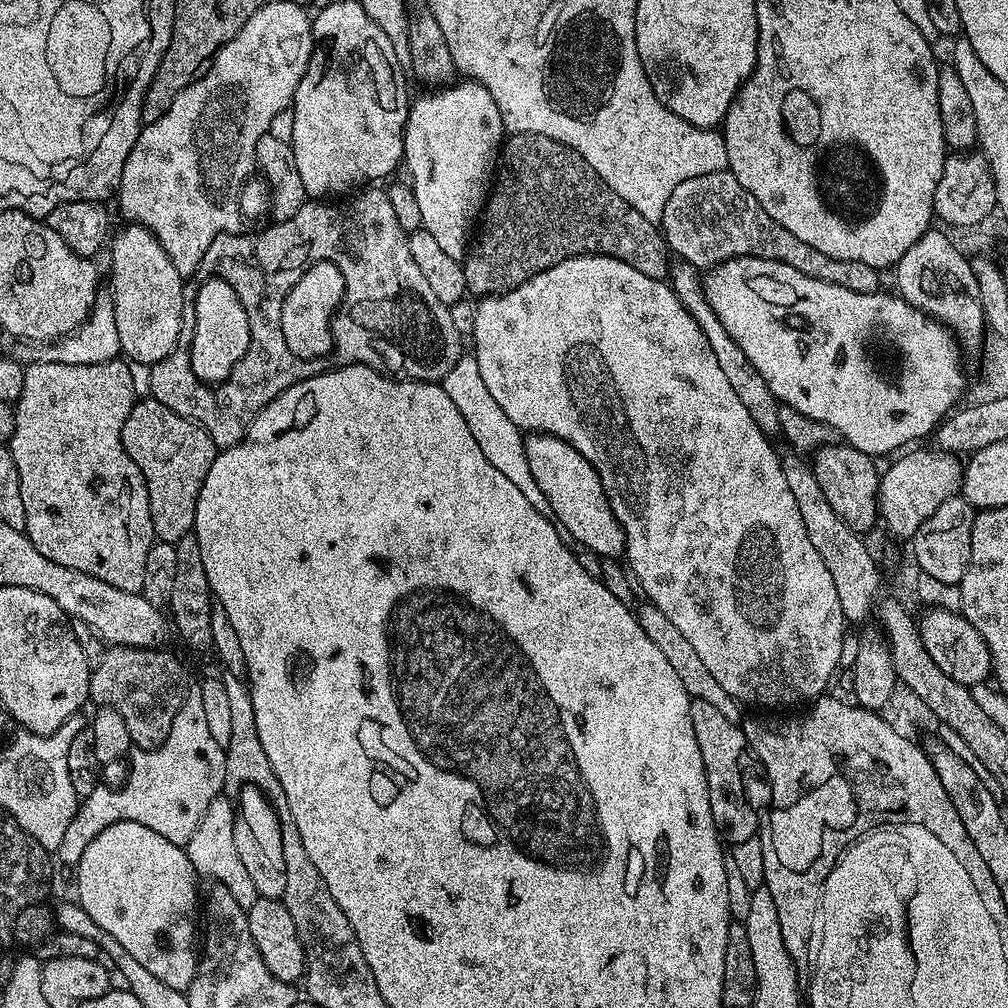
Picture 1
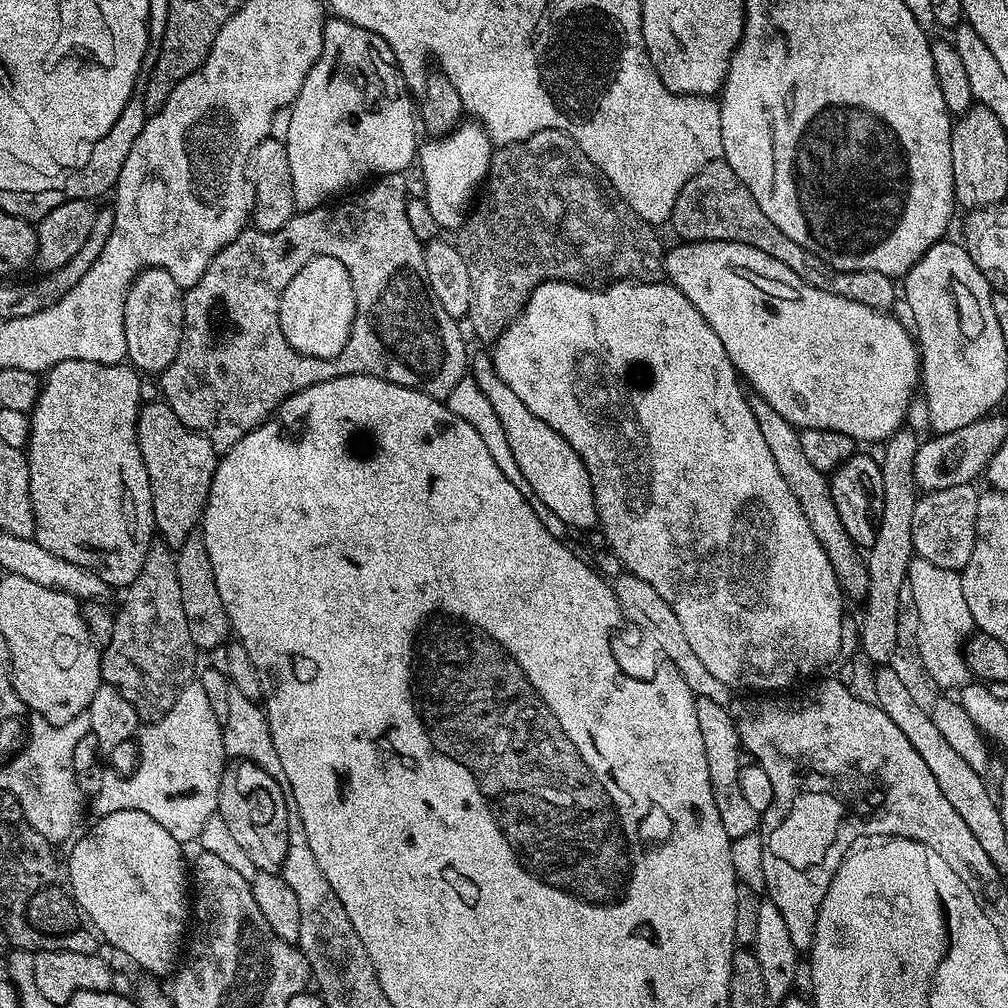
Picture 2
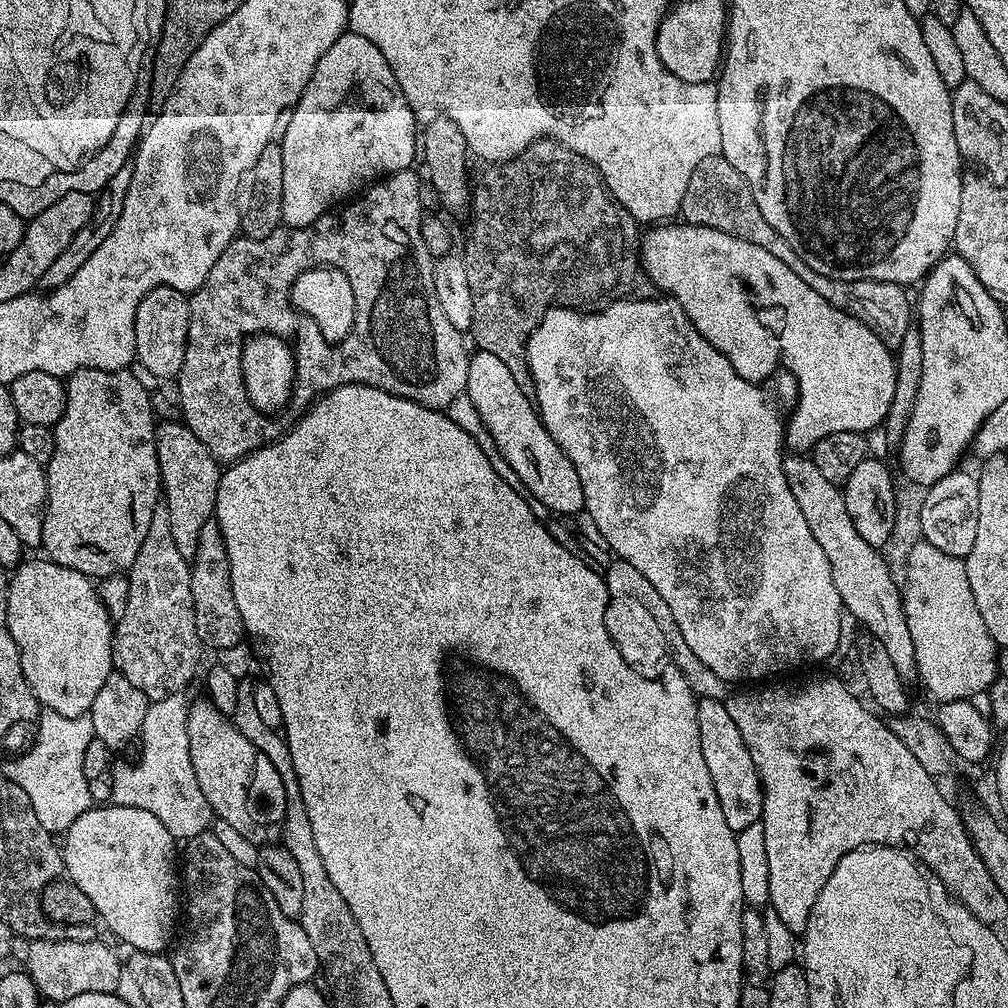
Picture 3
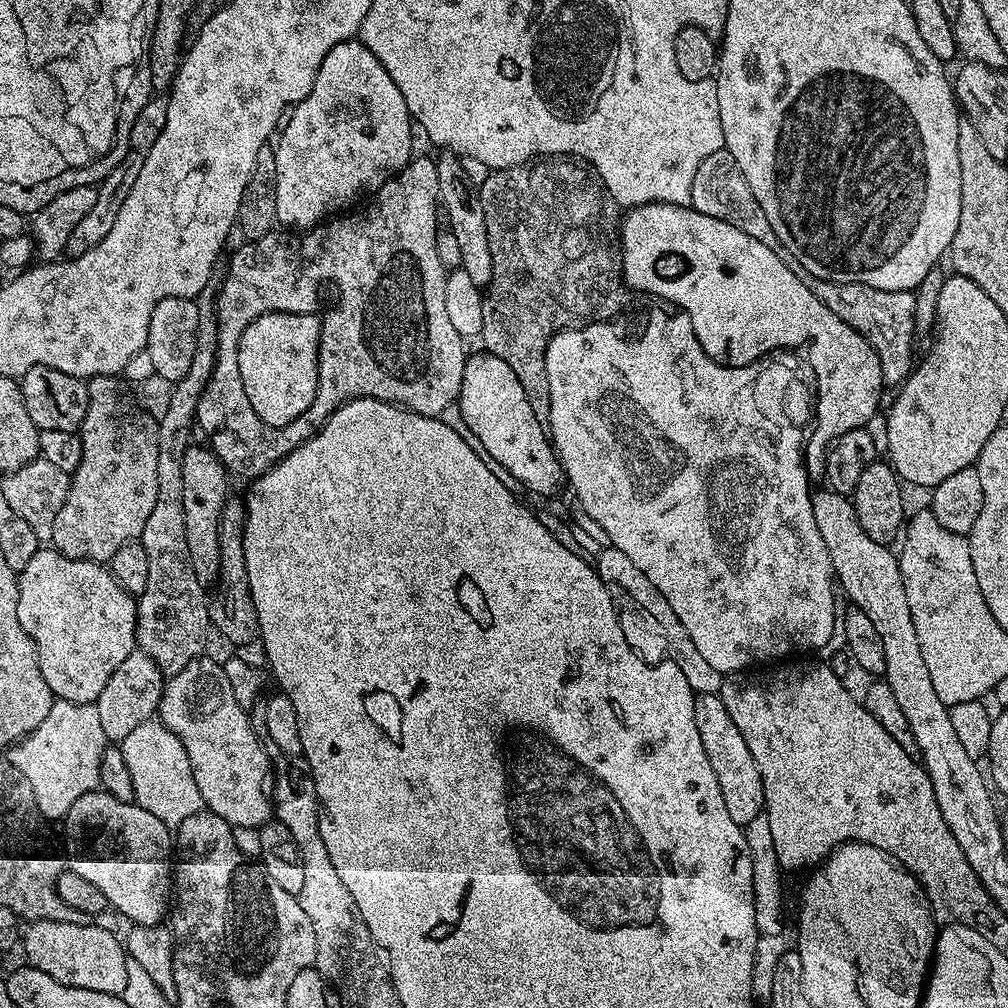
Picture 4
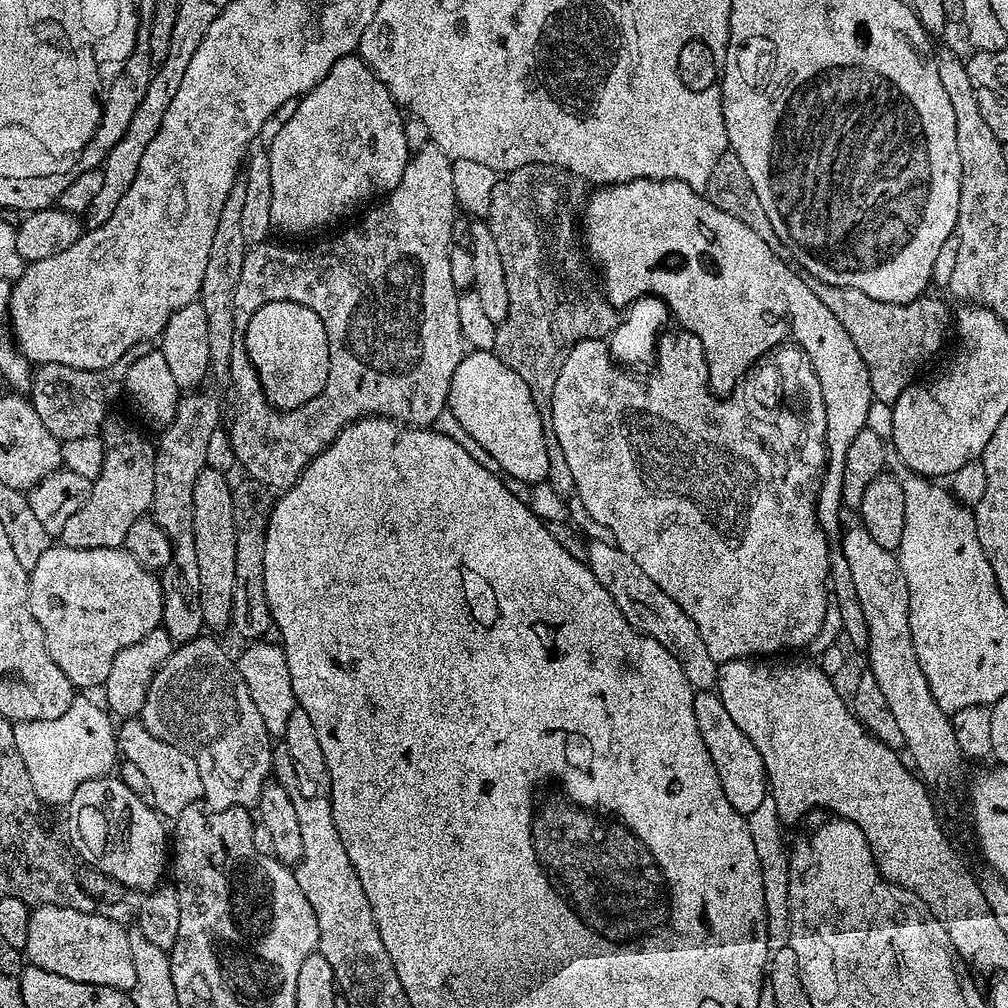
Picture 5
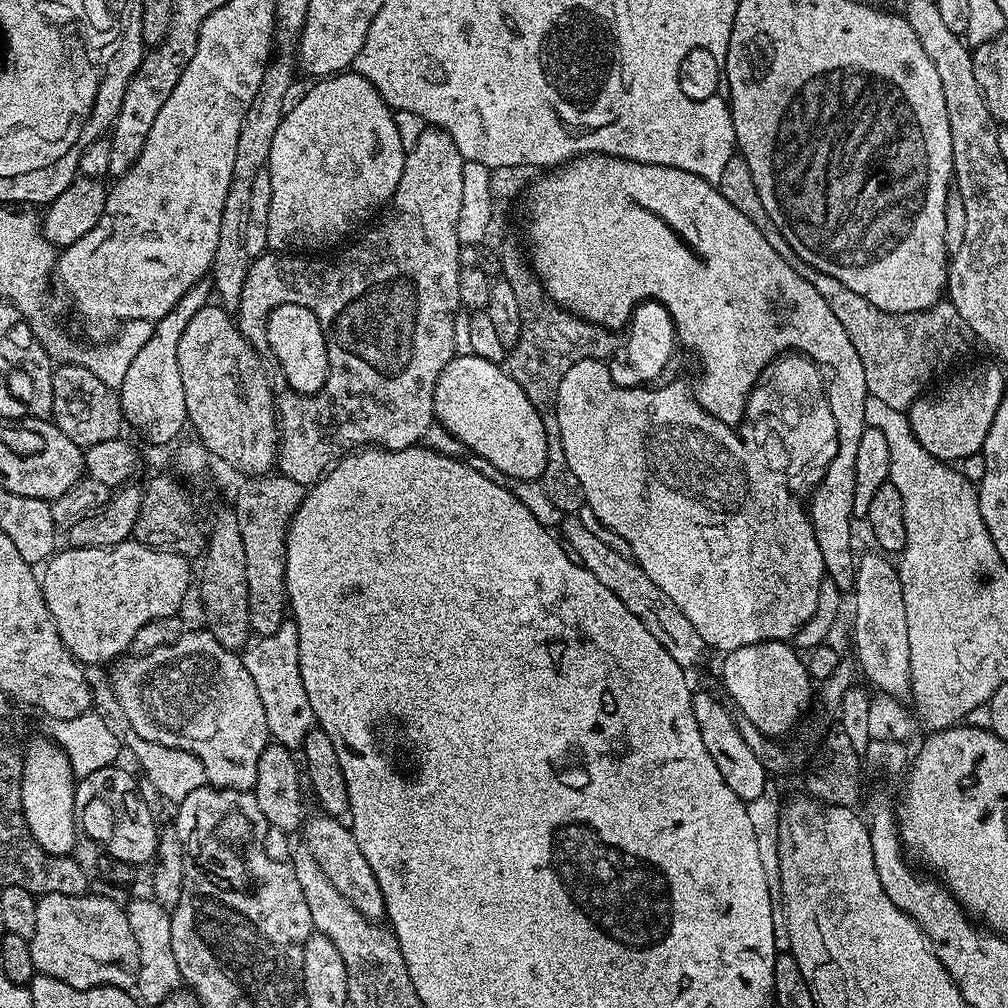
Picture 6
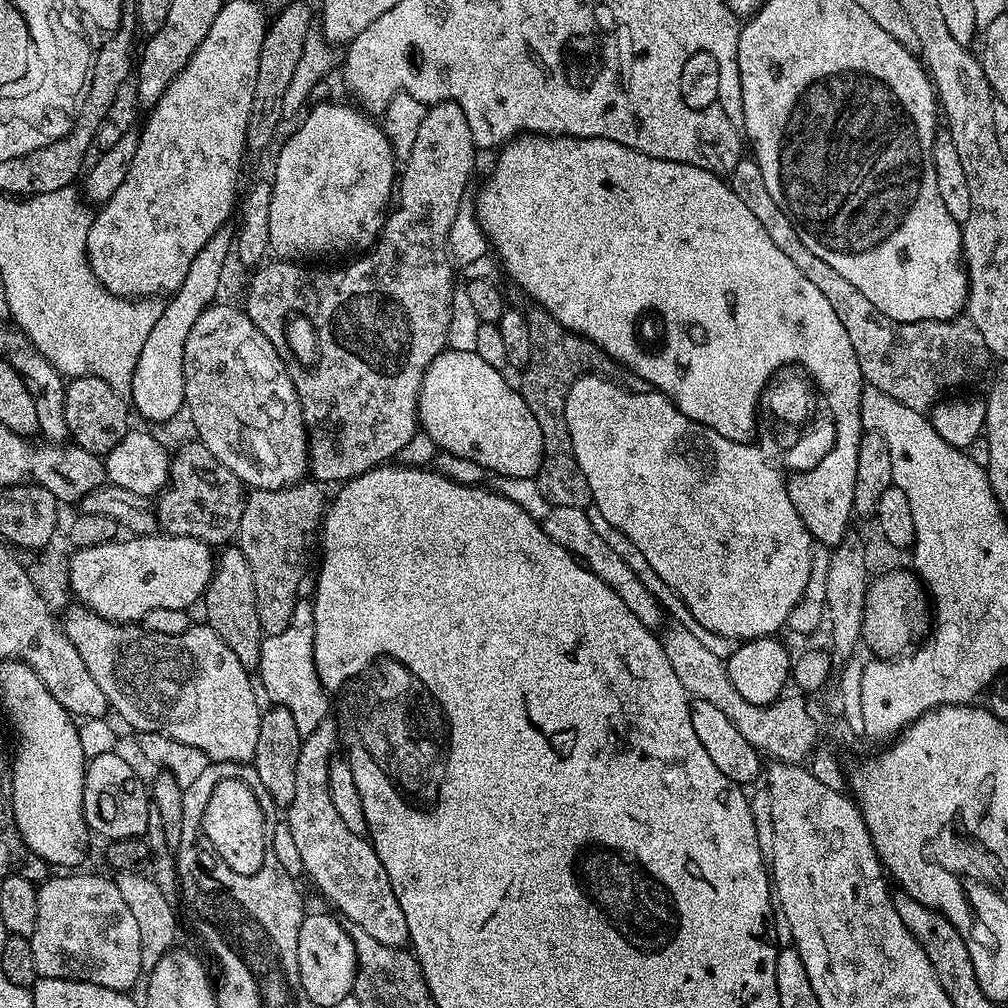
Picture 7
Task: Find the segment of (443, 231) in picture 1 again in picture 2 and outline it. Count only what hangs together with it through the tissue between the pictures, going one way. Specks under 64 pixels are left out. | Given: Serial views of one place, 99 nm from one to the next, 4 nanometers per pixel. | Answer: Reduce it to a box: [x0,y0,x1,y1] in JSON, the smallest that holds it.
[418,122,494,230]

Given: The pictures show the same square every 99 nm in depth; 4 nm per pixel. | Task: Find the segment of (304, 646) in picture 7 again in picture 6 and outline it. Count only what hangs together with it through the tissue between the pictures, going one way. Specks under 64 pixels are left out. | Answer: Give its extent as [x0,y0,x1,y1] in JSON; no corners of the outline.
[242,622,314,750]

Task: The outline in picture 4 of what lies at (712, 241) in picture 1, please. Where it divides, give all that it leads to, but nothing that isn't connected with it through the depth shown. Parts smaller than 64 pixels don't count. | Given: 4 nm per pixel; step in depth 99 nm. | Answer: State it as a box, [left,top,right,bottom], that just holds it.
[690,147,918,386]

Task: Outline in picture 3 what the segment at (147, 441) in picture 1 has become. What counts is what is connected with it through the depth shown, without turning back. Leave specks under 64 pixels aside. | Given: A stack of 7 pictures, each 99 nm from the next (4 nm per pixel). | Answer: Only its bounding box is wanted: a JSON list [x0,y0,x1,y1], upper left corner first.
[156,420,222,558]

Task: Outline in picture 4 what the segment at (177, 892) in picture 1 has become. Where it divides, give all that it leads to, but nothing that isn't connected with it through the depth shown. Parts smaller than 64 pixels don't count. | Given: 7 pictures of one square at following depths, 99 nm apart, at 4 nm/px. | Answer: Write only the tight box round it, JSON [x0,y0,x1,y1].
[62,790,174,926]

